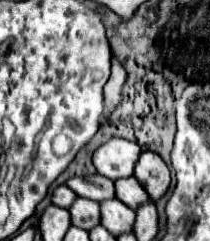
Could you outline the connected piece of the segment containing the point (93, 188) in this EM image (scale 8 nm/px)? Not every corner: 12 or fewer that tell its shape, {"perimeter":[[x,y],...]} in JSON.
{"perimeter":[[102,175],[66,183],[78,197],[102,201],[116,197],[114,181]]}

